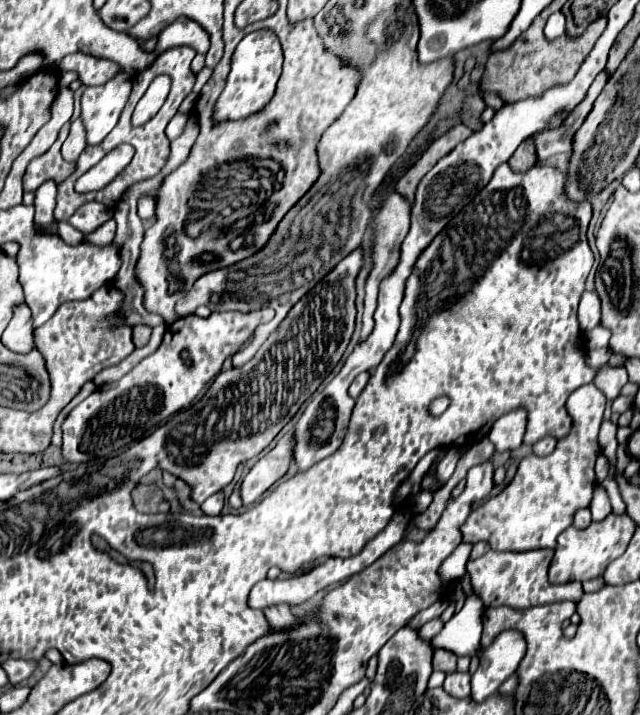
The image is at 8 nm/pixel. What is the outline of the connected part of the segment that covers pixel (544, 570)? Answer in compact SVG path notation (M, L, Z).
M488 550L482 558L467 562L466 570L471 577L472 586L486 608L510 606L516 610L524 610L530 606L550 604L558 600L578 602L578 598L582 598L584 594L580 582L566 582L566 584L548 582L548 566L552 556L554 556L554 550L530 550L530 552L518 552L518 554Z

